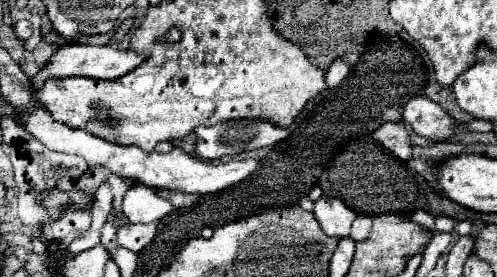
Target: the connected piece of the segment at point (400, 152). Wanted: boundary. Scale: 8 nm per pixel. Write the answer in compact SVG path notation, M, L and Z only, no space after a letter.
M384 123L372 133L372 139L384 145L398 159L402 161L412 159L412 141L410 141L410 133L406 131L404 123Z

